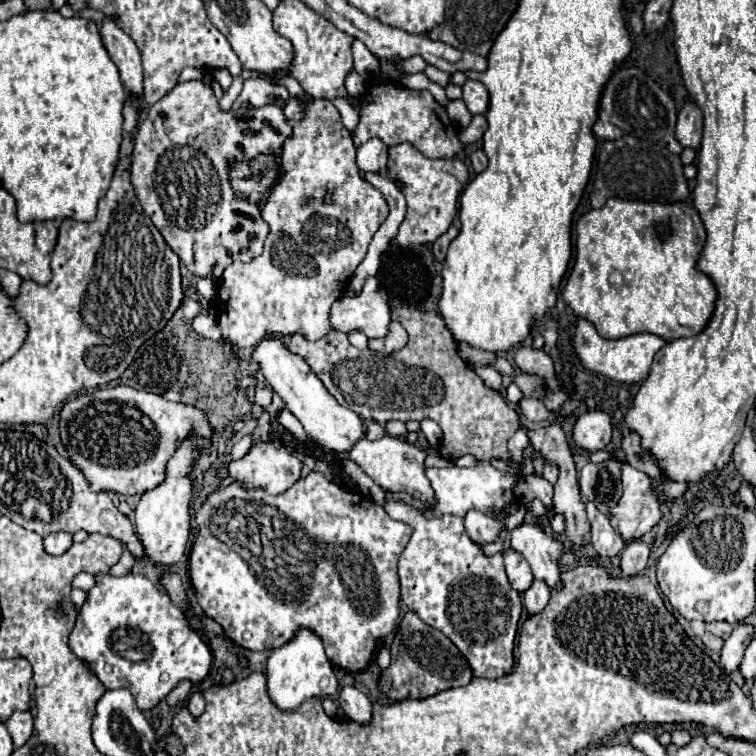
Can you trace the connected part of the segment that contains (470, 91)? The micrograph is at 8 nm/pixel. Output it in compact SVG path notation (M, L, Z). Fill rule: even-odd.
M467 80L463 86L463 100L471 114L485 114L489 108L487 88L479 80Z

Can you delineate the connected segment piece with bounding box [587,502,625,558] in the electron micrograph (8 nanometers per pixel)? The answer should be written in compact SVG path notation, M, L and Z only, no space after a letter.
M587 502L587 516L591 518L591 546L601 558L613 558L623 550L621 536L609 524L609 518L595 508L593 502Z

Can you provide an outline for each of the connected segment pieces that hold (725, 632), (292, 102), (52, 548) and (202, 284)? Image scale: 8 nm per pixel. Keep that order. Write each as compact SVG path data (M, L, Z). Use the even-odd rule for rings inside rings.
M725 621L711 622L706 624L707 631L718 635L719 637L723 638L723 640L725 640L725 638L729 638L729 634L733 632L733 628L735 628L733 624L729 624L729 622Z
M291 98L284 107L284 114L288 119L300 120L303 118L303 111L296 98Z
M55 532L45 538L45 550L53 556L65 554L71 548L71 544L73 544L73 536L67 532Z
M201 278L197 282L197 290L207 300L212 301L217 295L216 284L211 278Z

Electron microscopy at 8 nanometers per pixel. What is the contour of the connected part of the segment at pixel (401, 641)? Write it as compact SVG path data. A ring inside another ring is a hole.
M407 612L391 644L391 666L383 670L381 690L393 700L427 698L447 688L469 684L471 668L457 646L437 628L425 624L415 612Z

